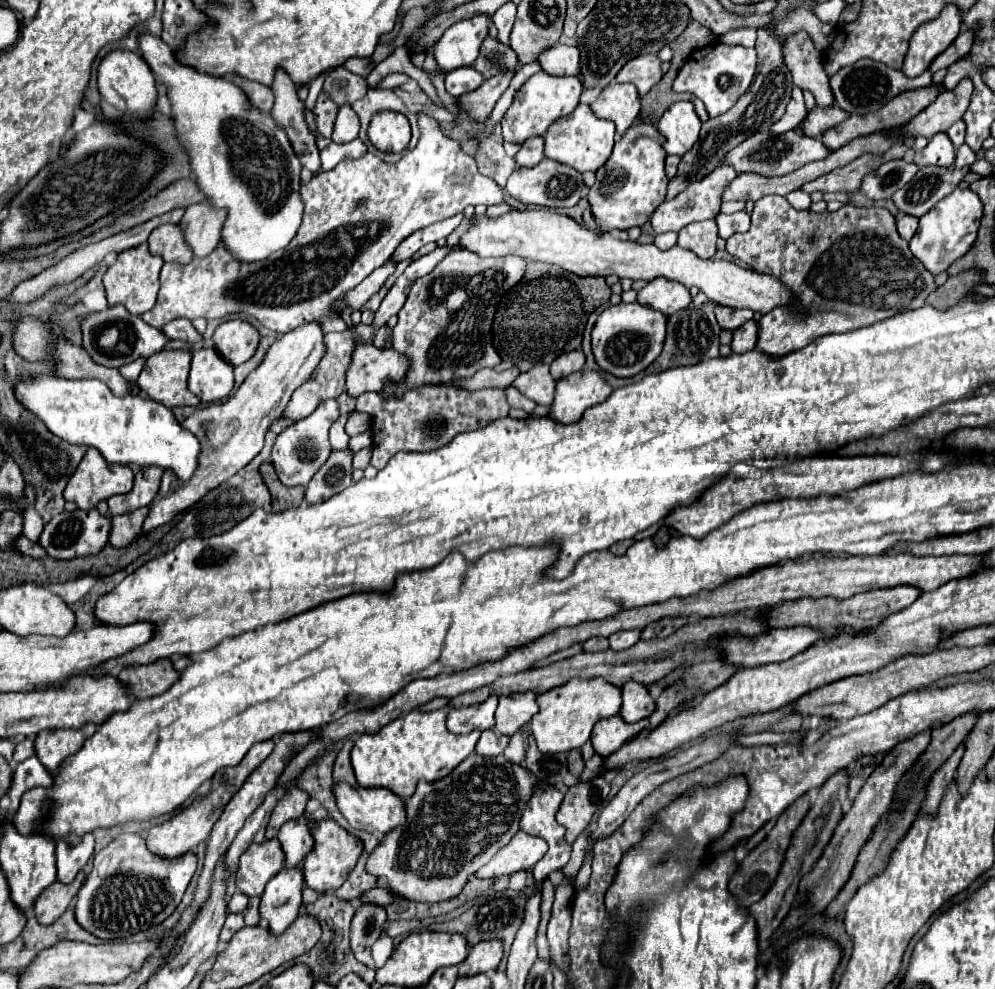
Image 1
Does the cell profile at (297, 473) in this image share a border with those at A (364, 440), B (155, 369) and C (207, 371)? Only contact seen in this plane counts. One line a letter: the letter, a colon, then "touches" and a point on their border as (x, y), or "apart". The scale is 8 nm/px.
A: apart
B: apart
C: apart

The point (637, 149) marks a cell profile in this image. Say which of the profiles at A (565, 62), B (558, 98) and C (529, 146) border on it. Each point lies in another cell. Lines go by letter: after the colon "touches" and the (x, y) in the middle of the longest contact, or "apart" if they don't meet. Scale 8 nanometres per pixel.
A: apart
B: apart
C: apart

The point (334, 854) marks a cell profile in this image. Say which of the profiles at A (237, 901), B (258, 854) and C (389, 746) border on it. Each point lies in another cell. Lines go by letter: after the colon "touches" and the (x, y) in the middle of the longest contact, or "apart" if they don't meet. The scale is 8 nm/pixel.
A: apart
B: apart
C: apart

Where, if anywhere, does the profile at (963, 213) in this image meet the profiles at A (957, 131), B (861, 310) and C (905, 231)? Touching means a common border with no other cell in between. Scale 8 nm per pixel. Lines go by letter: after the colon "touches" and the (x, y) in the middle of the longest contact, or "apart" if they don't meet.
A: apart
B: touches (920, 260)
C: touches (915, 230)

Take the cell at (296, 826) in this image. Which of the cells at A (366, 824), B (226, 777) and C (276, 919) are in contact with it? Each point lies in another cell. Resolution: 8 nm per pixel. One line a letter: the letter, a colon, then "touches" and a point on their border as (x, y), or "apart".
A: apart
B: apart
C: touches (292, 866)

